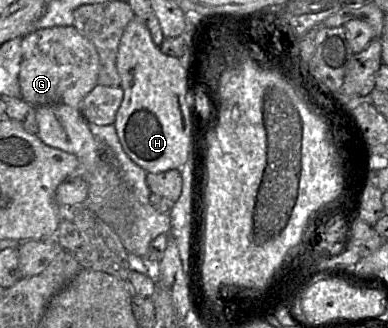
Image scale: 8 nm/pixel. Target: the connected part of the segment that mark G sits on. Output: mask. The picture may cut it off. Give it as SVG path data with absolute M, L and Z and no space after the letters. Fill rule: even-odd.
M74 25L33 30L22 37L21 47L21 98L35 107L65 104L79 109L83 99L98 84L97 50Z

